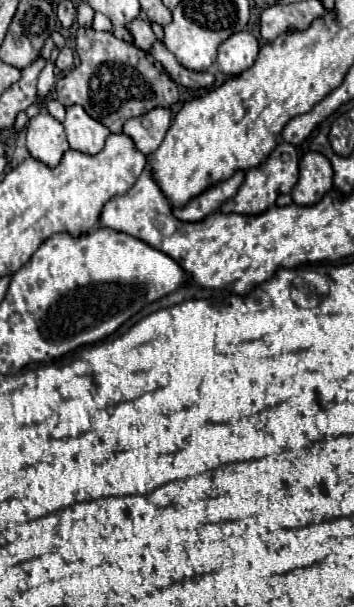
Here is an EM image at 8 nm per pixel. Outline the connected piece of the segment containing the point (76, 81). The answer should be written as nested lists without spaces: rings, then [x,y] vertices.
[[[82,26],[76,32],[76,48],[80,66],[66,72],[56,84],[58,102],[64,108],[80,104],[90,118],[110,128],[110,132],[122,132],[126,120],[142,116],[154,108],[170,108],[178,102],[178,86],[166,72],[160,72],[160,64],[138,46],[122,42],[110,32]]]

